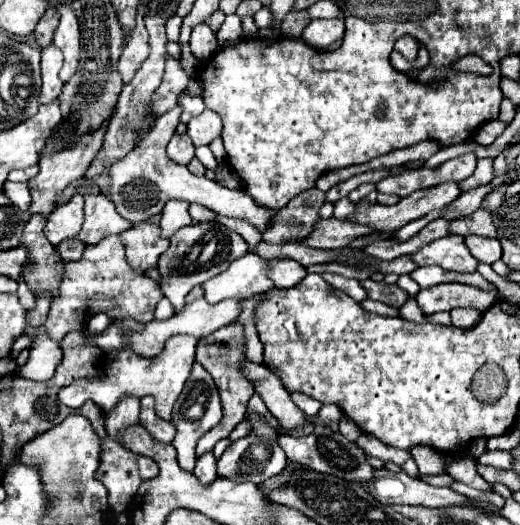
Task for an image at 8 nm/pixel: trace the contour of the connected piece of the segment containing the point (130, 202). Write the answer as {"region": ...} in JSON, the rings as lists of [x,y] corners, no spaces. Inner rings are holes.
{"region":[[[175,106],[164,115],[157,117],[154,127],[145,135],[141,143],[132,149],[127,156],[121,160],[115,160],[109,166],[109,198],[111,202],[119,208],[119,214],[131,222],[143,222],[149,220],[155,214],[161,214],[163,206],[167,200],[187,200],[187,202],[197,202],[215,214],[221,216],[231,216],[231,218],[241,218],[251,224],[255,224],[259,230],[267,228],[267,216],[271,216],[269,208],[259,208],[251,196],[247,196],[241,188],[239,190],[229,190],[215,180],[209,180],[205,176],[193,176],[185,166],[175,164],[169,160],[166,154],[166,146],[175,134],[175,128],[179,124],[181,116],[181,106]],[[131,184],[143,184],[143,186],[131,186]]]}

